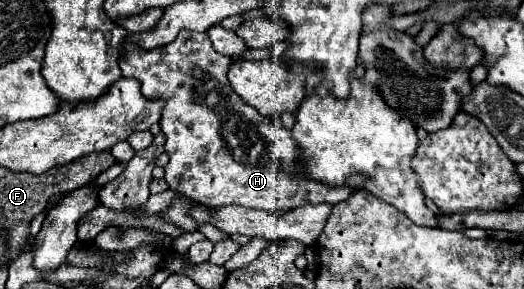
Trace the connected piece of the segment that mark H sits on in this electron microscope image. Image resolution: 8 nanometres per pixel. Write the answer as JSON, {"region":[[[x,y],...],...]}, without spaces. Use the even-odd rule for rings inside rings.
{"region":[[[181,30],[177,34],[177,38],[165,46],[157,46],[153,50],[143,50],[141,46],[137,46],[135,42],[129,42],[125,44],[125,50],[121,52],[121,58],[119,58],[119,66],[123,70],[123,76],[131,76],[135,80],[141,82],[141,92],[145,98],[149,100],[163,100],[165,106],[163,106],[163,116],[161,116],[161,130],[163,134],[167,136],[167,142],[165,142],[165,152],[169,156],[169,164],[165,166],[165,182],[169,184],[169,190],[181,194],[181,196],[187,196],[187,198],[193,198],[201,204],[209,204],[209,206],[215,206],[215,204],[239,204],[239,206],[247,206],[247,208],[261,208],[261,210],[269,210],[269,212],[275,212],[275,214],[283,214],[285,210],[293,210],[293,208],[299,208],[299,206],[305,206],[305,204],[321,204],[321,202],[329,202],[329,204],[337,204],[345,198],[349,198],[351,192],[356,190],[349,190],[349,188],[331,188],[331,186],[325,186],[321,182],[313,182],[309,180],[303,170],[297,166],[297,156],[299,156],[299,150],[297,146],[293,144],[291,140],[291,132],[287,128],[283,128],[279,124],[277,118],[271,118],[271,116],[263,116],[259,114],[253,106],[245,104],[235,92],[233,88],[229,86],[229,80],[225,78],[225,70],[229,68],[229,62],[231,58],[225,56],[225,54],[219,54],[213,50],[209,38],[205,38],[205,34],[201,32],[193,32],[193,30]],[[231,110],[231,134],[223,134],[223,124],[225,124],[225,118],[223,118],[223,112]]]}

